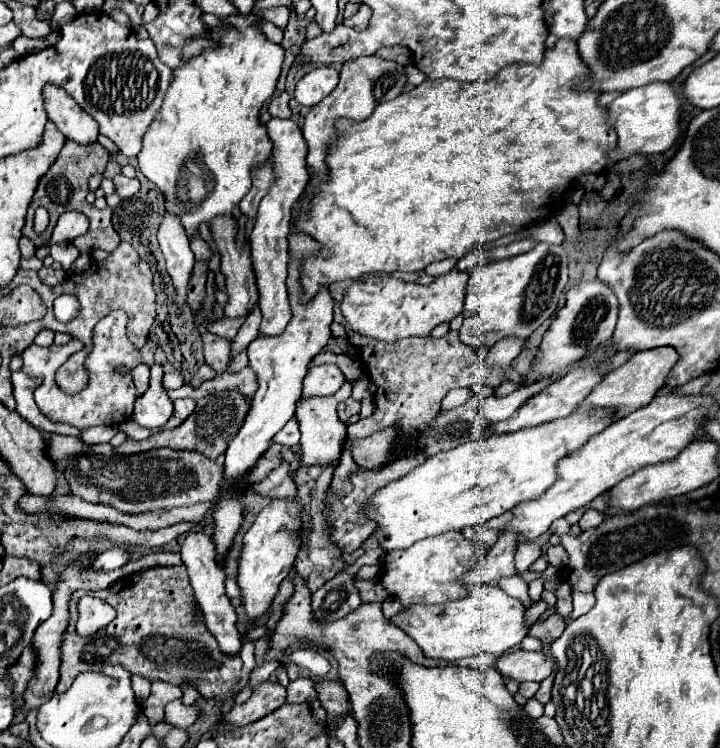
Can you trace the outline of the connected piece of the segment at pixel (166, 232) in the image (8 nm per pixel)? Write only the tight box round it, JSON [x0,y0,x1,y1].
[158,213,194,303]

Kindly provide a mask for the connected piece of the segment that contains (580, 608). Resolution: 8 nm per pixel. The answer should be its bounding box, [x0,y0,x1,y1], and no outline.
[569,591,594,620]

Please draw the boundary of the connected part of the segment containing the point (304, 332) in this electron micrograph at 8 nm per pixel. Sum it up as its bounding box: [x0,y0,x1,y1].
[226,233,332,481]

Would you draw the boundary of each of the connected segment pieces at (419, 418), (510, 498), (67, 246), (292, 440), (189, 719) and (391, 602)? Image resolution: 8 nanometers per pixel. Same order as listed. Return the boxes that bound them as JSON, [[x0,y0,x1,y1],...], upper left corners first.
[[348,329,486,447],[362,413,614,551],[50,243,80,271],[274,421,300,447],[166,699,200,729],[382,597,403,619]]

